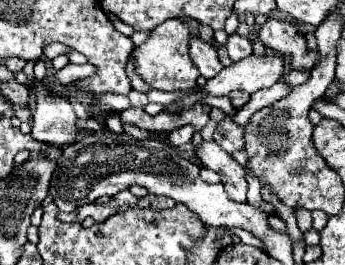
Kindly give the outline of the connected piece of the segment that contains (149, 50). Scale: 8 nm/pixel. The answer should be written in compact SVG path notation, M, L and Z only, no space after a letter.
M170 19L156 27L148 39L132 51L134 67L136 73L154 89L164 89L164 91L176 91L176 89L191 89L197 86L197 79L200 73L190 59L190 35L199 36L204 42L211 44L214 40L214 30L205 24L192 29L180 19Z

